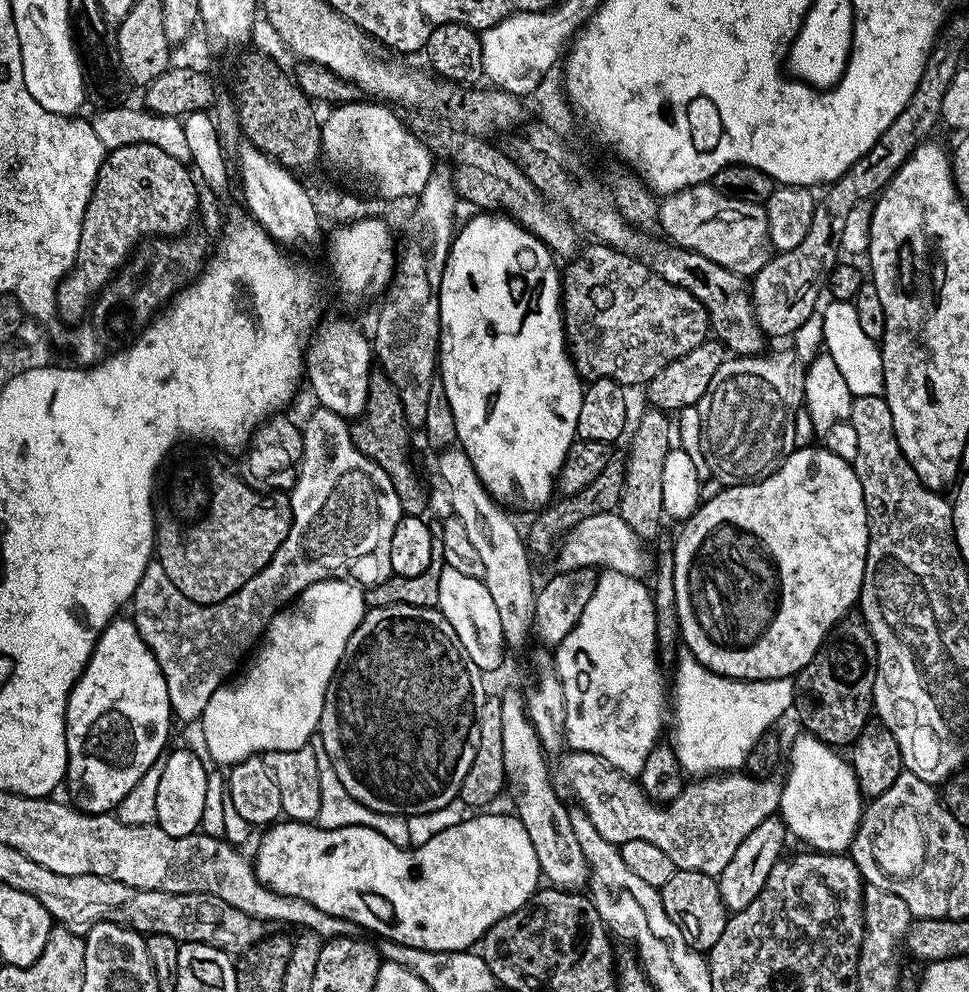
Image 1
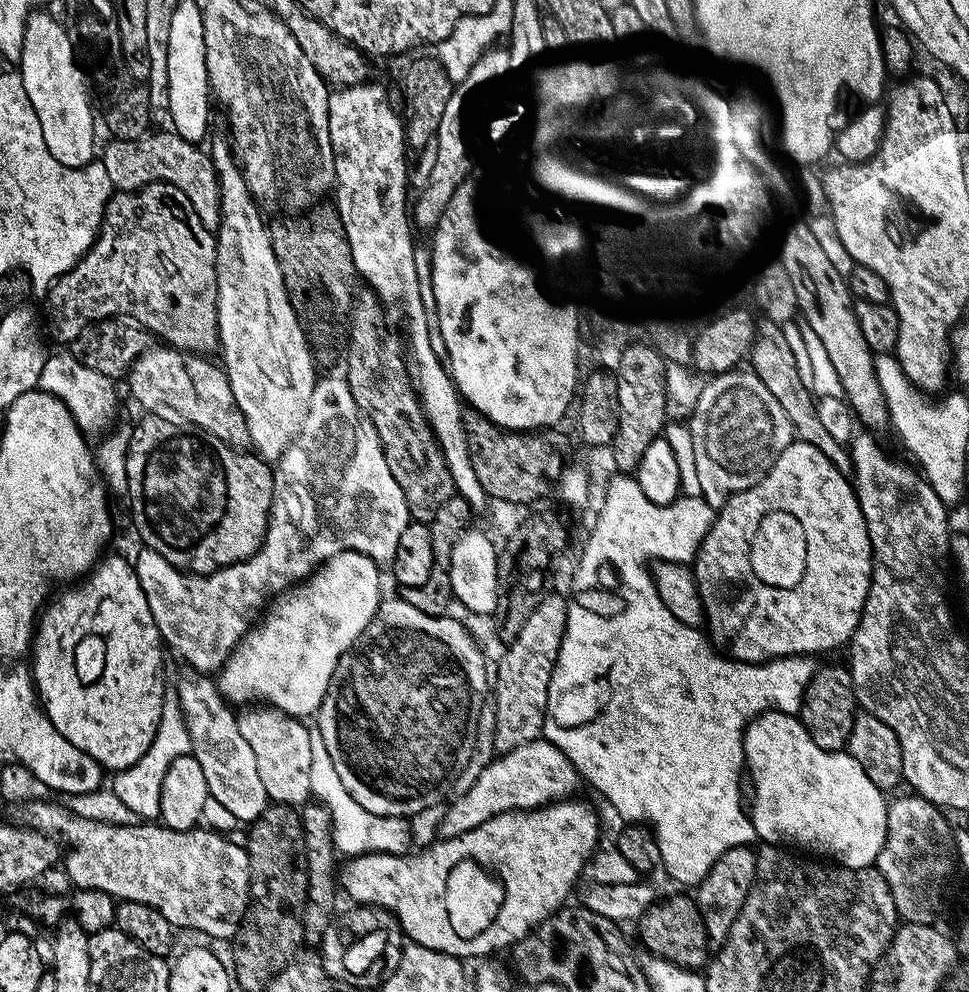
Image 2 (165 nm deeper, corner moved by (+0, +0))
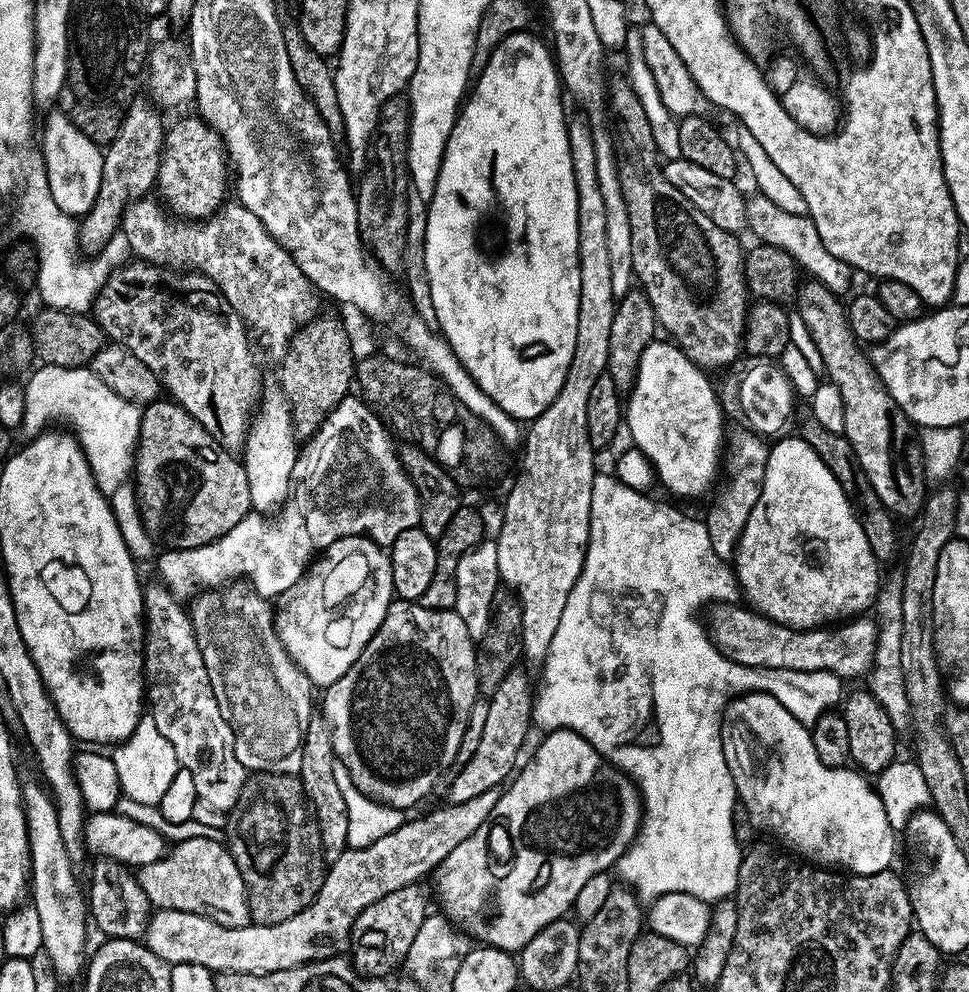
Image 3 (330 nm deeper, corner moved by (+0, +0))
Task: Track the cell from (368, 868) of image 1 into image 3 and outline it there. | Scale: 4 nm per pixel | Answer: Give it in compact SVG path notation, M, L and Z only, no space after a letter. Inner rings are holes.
M560 728L556 732L547 733L543 738L545 740L537 746L532 761L524 769L521 767L515 773L511 783L500 792L490 819L482 822L482 826L478 826L478 830L474 830L474 834L470 834L470 838L466 838L466 842L462 842L462 846L454 846L454 850L450 850L450 854L440 863L440 867L434 873L436 896L440 899L441 906L444 907L441 908L443 915L463 929L473 941L513 954L519 953L520 949L526 946L526 942L530 942L530 938L534 938L534 934L538 934L538 930L542 930L550 922L569 915L570 909L578 898L578 890L582 890L582 886L586 886L587 880L594 878L594 874L608 872L615 865L616 861L620 859L620 855L635 840L636 833L640 831L642 819L642 801L636 781L621 772L619 768L614 767L605 756L598 754L598 750L594 750L594 746L590 746L590 742L586 742L586 738L582 738L569 728ZM487 880L492 880L492 892L488 889Z

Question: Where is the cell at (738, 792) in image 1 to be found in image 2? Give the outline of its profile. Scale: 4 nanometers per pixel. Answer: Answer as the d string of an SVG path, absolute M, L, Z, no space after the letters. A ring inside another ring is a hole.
M543 738L526 742L526 746L518 746L518 750L510 750L493 758L490 766L478 774L478 782L474 782L462 798L449 803L440 820L439 835L449 840L482 826L482 822L503 812L542 808L546 804L555 804L557 800L575 797L579 784L582 784L582 777L562 750Z

